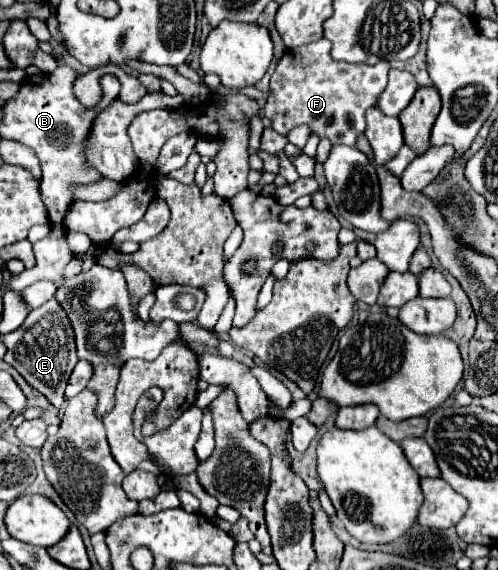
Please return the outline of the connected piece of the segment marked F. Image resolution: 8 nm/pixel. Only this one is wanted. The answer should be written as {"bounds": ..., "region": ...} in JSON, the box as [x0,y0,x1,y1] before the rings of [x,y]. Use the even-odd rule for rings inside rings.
{"bounds":[264,38,390,146],"region":[[[322,38],[284,52],[270,78],[264,116],[272,120],[272,128],[282,136],[306,124],[318,138],[328,138],[332,144],[356,146],[358,136],[364,134],[366,128],[364,112],[374,106],[384,92],[390,66],[386,60],[376,66],[336,62],[330,54],[331,45]]]}

